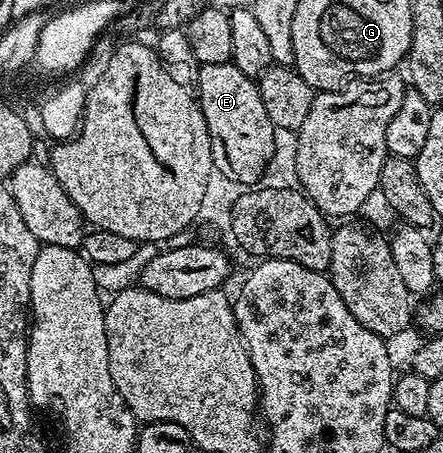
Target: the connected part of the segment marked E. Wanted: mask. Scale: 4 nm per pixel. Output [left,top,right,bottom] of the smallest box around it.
[196,61,276,185]

